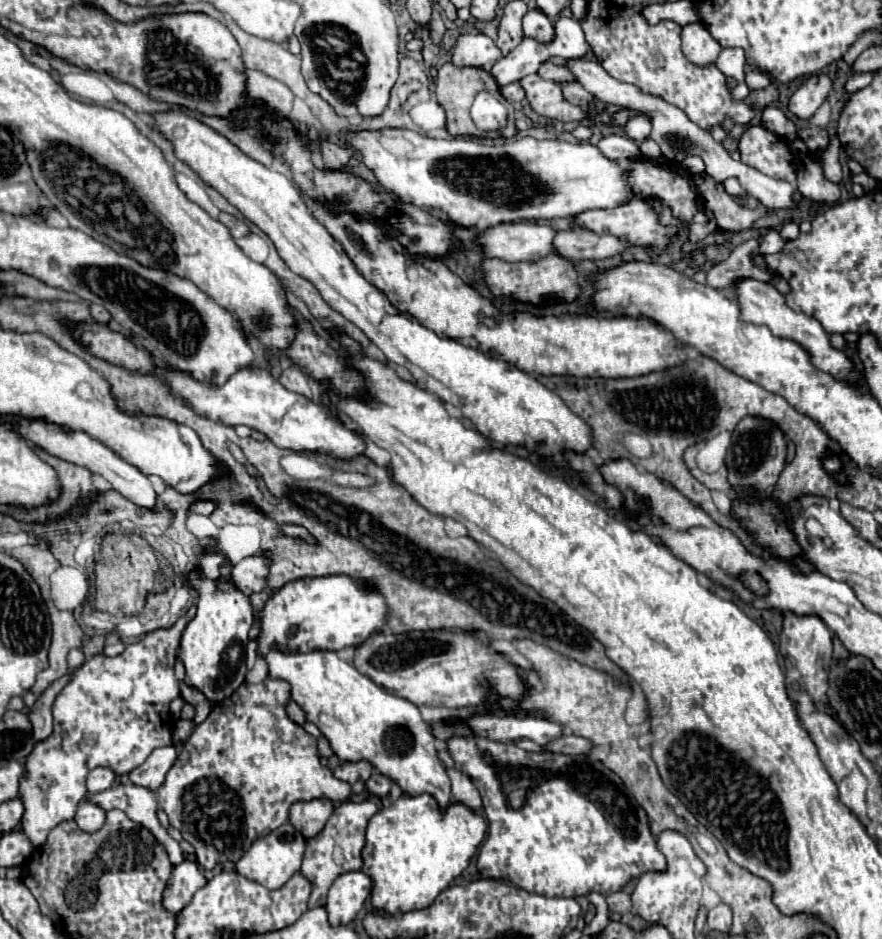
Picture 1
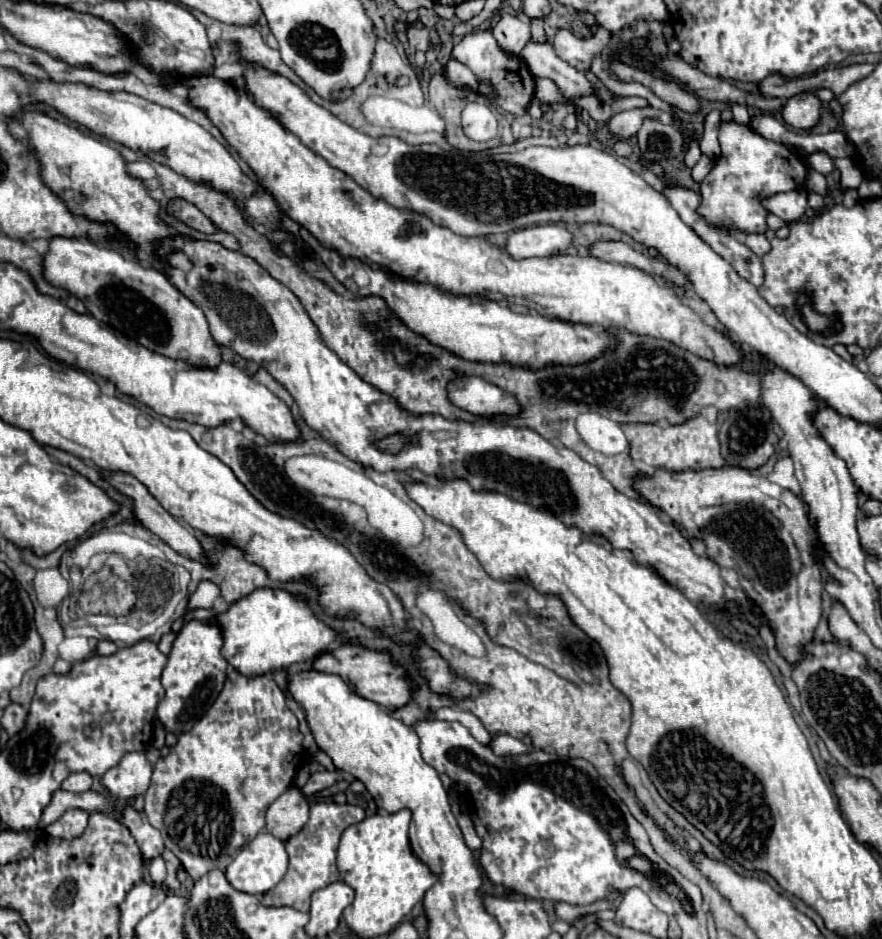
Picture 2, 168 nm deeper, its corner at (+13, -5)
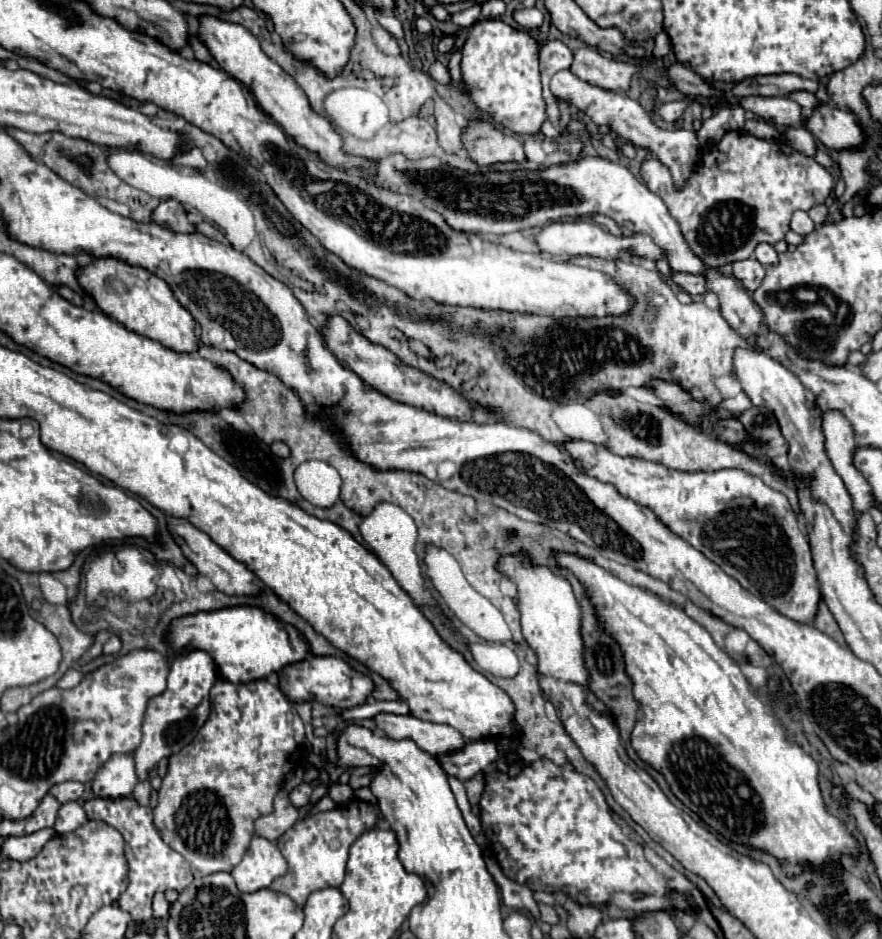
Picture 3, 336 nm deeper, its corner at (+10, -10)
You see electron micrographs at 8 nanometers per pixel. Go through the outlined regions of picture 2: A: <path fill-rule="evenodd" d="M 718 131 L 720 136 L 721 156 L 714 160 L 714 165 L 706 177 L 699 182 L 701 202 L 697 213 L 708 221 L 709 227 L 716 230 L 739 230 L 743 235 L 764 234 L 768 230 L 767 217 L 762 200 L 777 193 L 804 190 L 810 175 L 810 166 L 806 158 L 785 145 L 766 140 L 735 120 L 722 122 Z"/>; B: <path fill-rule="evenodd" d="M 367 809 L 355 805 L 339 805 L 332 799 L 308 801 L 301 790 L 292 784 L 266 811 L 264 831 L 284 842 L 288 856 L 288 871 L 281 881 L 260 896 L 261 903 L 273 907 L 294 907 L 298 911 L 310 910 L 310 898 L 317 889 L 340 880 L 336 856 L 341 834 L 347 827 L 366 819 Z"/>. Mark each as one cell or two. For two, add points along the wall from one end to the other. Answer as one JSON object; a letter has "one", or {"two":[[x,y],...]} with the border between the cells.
{"A":"one","B":{"two":[[311,801],[308,806],[308,818],[304,824],[298,832],[283,841]]}}

